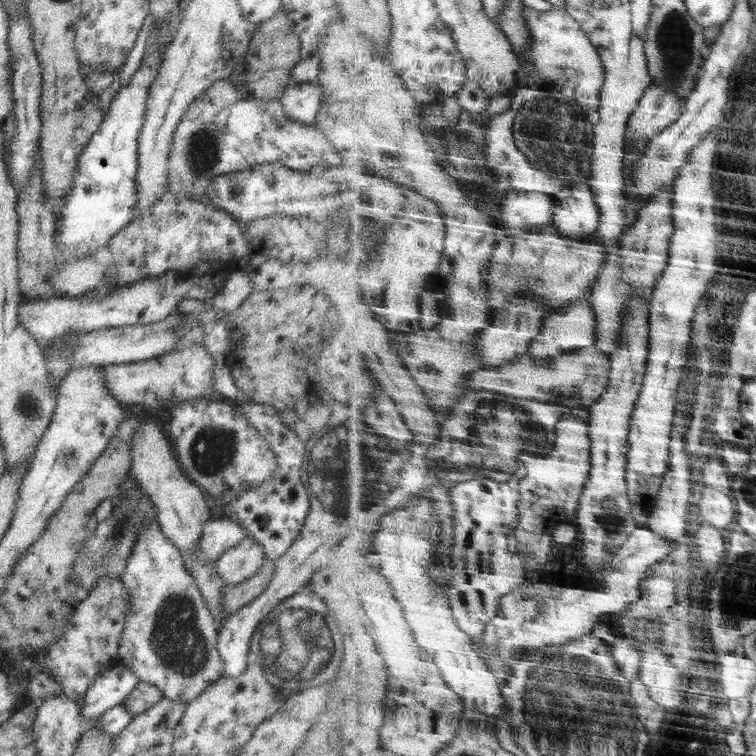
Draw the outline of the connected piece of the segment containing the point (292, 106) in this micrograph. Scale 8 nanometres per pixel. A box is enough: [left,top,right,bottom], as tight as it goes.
[279,82,324,125]

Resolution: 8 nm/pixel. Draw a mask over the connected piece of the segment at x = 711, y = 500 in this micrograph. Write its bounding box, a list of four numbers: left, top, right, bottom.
[699,488,738,528]

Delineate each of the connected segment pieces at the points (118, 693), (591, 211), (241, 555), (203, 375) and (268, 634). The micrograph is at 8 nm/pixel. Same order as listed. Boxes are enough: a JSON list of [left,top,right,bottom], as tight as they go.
[[80,665,140,720],[553,182,602,239],[214,538,266,586],[102,343,217,413],[247,590,344,694]]

